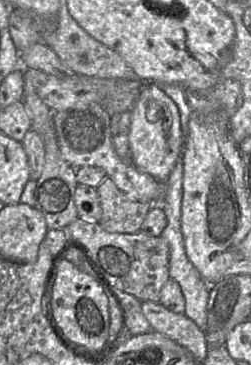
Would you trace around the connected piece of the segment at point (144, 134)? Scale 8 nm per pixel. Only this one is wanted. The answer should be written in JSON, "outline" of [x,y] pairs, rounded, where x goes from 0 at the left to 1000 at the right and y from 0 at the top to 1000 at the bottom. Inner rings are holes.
{"outline":[[[570,225],[570,241],[518,301],[514,405],[522,447],[558,468],[594,477],[625,496],[657,499],[693,460],[725,397],[717,312],[693,277],[610,225]]]}

